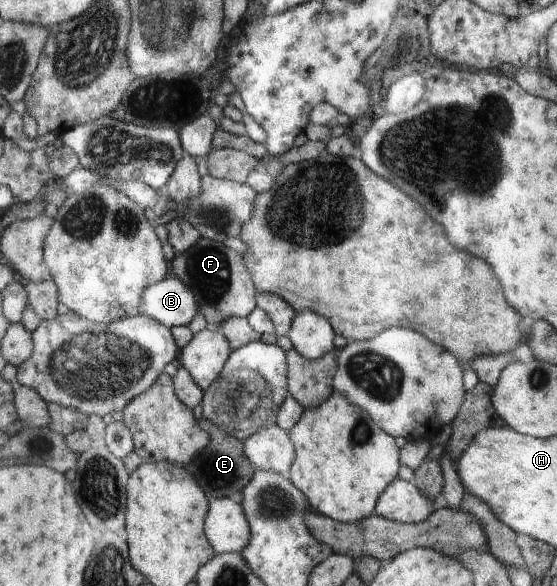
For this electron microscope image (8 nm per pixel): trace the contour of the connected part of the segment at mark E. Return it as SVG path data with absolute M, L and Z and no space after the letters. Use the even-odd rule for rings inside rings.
M204 416L200 418L198 424L202 430L208 428L211 441L207 448L198 452L190 462L190 466L196 466L194 478L198 478L198 482L202 482L202 490L206 490L206 494L210 494L212 499L226 498L232 494L241 493L241 490L244 490L249 481L253 480L259 469L249 461L249 458L246 458L244 443L218 428ZM204 478L206 478L206 484L204 484Z

